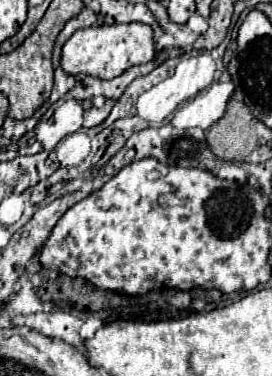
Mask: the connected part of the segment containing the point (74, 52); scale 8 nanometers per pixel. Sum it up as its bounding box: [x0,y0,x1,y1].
[61,23,155,79]

